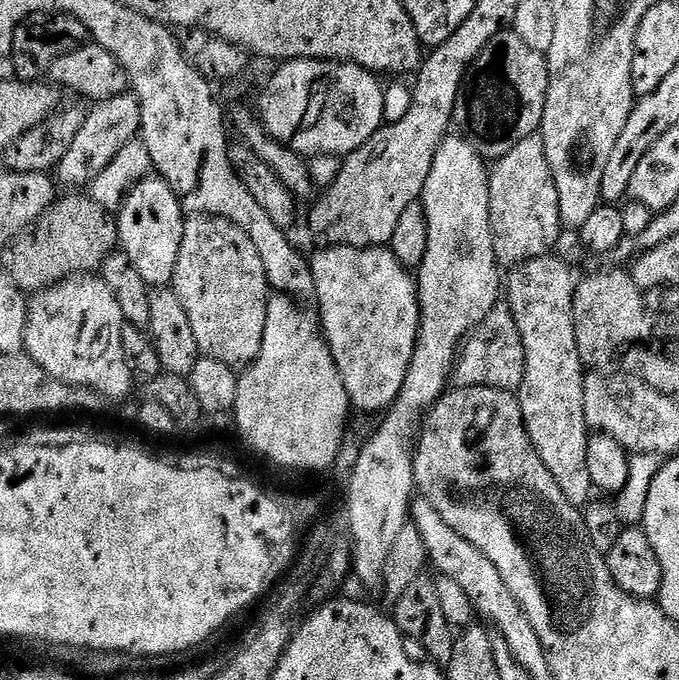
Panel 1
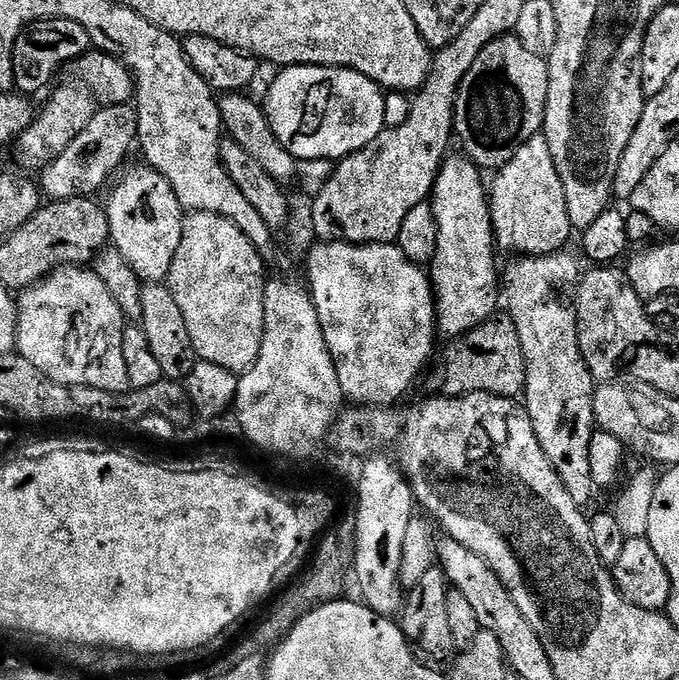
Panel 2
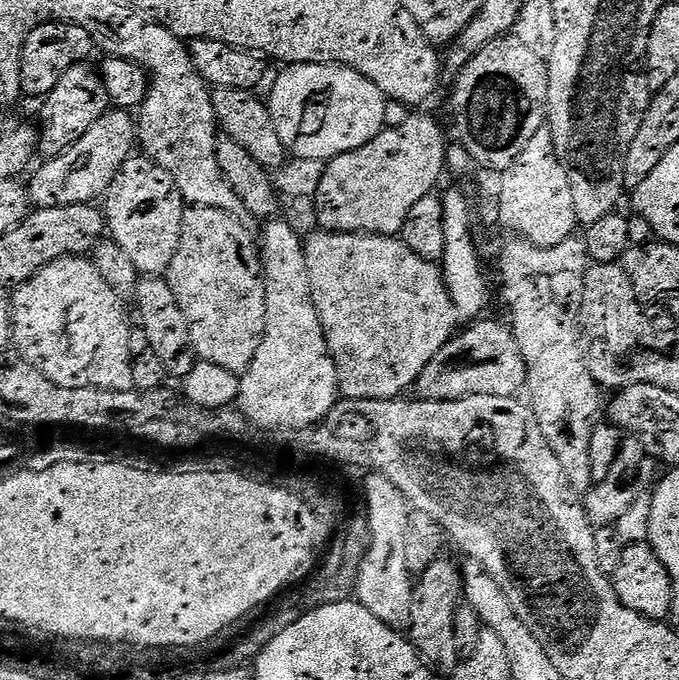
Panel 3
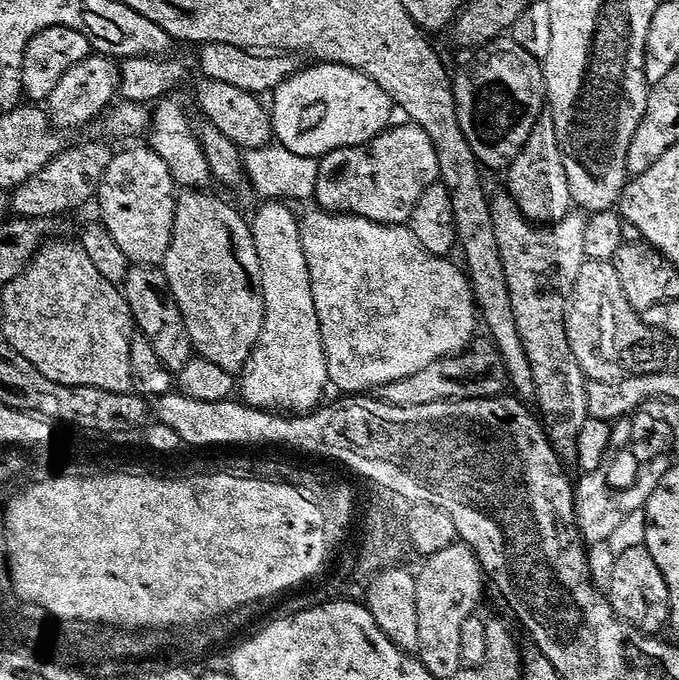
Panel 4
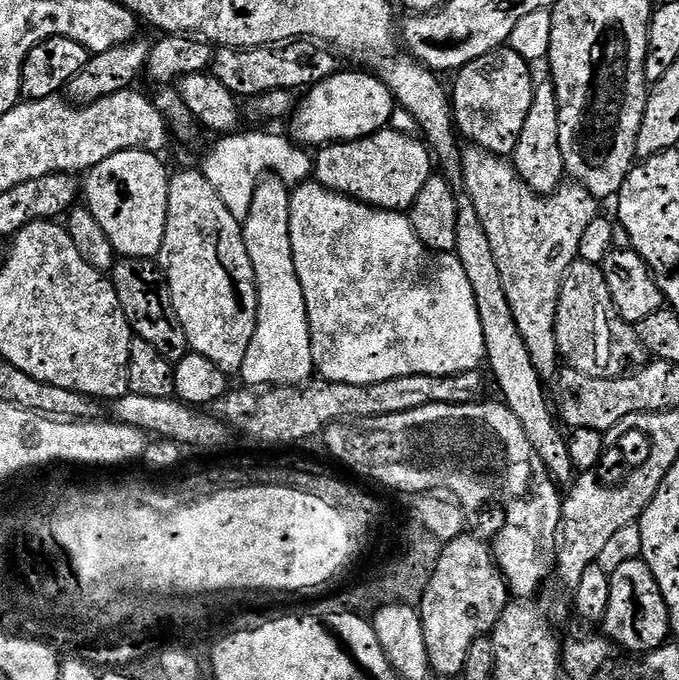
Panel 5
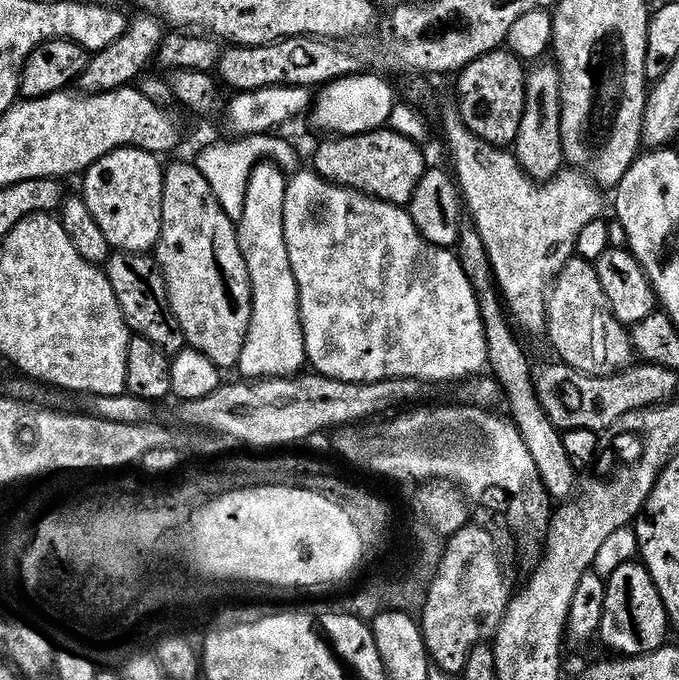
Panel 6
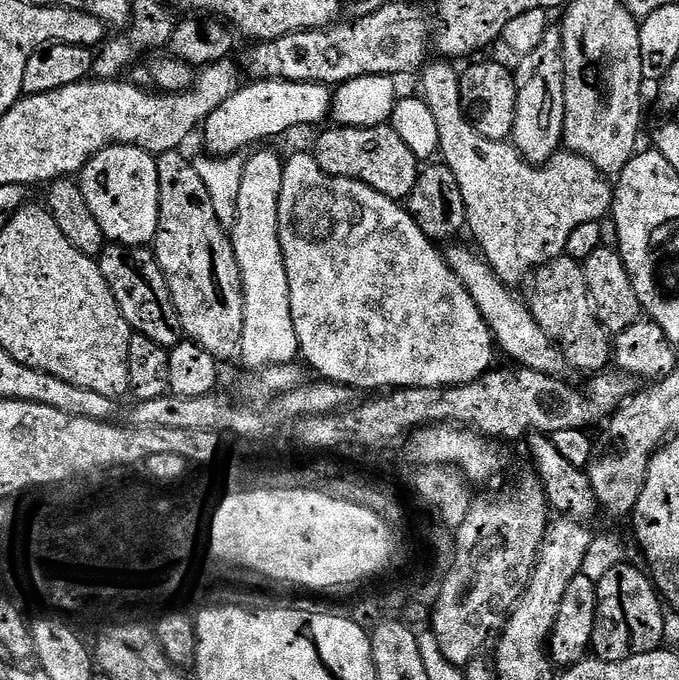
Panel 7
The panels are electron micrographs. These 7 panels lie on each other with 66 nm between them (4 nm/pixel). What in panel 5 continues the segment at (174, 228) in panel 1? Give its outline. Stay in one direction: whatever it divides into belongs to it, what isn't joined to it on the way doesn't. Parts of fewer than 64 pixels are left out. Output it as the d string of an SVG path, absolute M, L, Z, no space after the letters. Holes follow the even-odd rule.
M132 148L128 152L119 152L94 167L89 168L82 180L82 196L86 206L98 218L98 226L106 230L106 238L114 246L117 254L134 260L152 260L159 257L162 238L166 234L166 210L168 209L168 182L170 172L164 169L161 157L154 152Z

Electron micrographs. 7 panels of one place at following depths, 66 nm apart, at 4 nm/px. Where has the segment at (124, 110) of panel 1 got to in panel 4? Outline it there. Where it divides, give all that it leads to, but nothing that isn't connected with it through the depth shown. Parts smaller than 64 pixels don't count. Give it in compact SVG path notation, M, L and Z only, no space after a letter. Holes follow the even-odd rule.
M80 144L77 148L61 151L34 178L19 184L11 193L10 208L17 217L25 220L61 218L67 212L80 208L88 199L97 195L100 180L110 166L113 149L104 144Z

